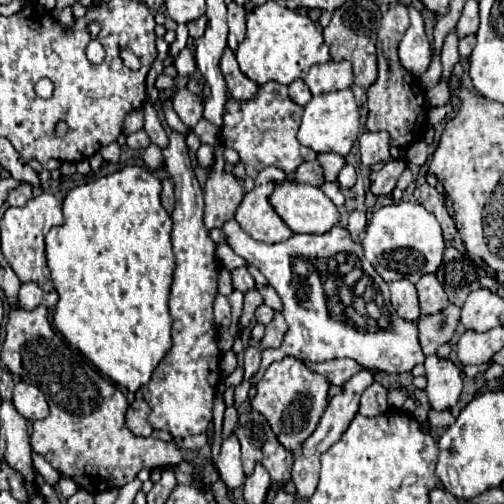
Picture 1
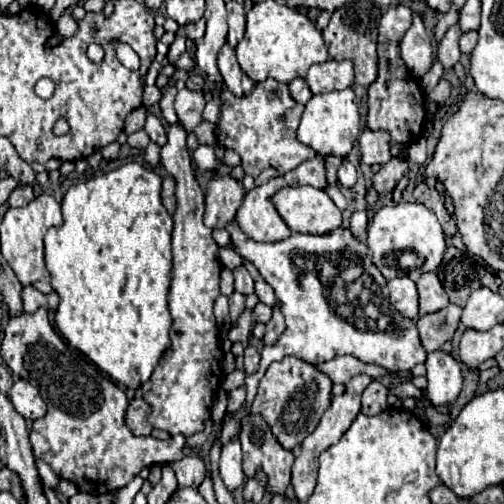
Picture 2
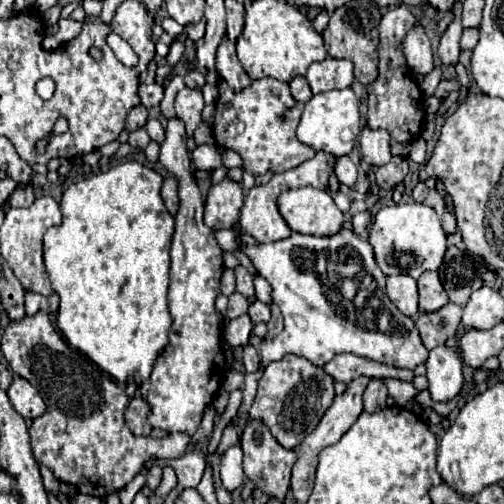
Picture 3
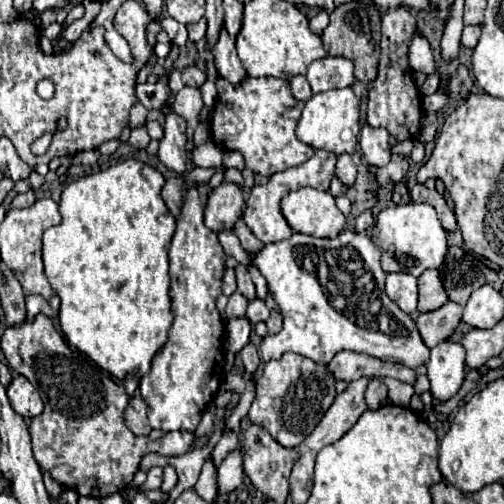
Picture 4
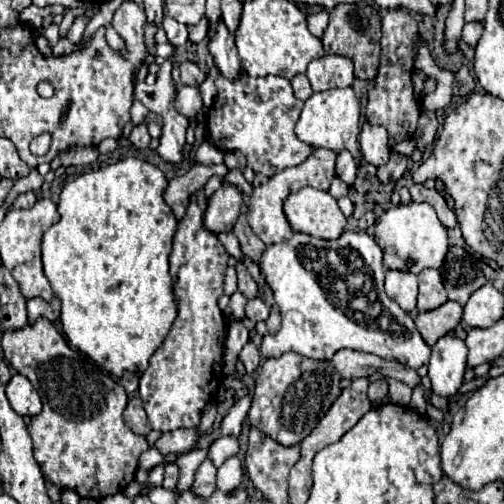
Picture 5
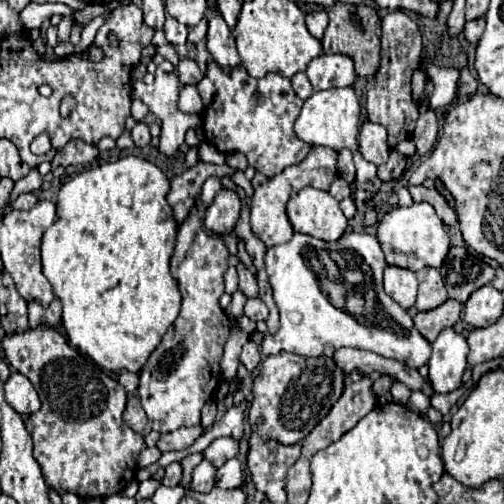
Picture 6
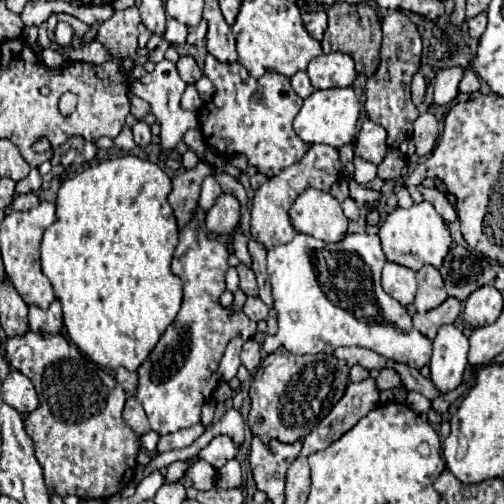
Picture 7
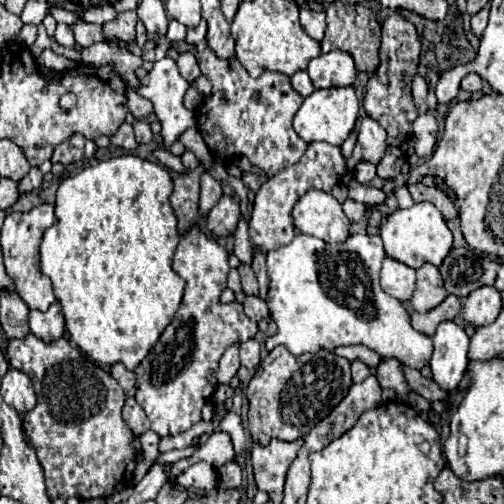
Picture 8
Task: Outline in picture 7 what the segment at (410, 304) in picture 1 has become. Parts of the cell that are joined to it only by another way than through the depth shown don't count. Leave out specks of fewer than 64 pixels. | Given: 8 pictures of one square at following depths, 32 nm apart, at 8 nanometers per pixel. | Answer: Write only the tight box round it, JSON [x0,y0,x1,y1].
[382,262,416,306]

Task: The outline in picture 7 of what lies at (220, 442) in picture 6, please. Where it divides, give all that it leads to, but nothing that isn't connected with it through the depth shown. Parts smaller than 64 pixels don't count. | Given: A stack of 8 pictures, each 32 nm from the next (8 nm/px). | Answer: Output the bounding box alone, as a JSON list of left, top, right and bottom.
[198,436,238,468]

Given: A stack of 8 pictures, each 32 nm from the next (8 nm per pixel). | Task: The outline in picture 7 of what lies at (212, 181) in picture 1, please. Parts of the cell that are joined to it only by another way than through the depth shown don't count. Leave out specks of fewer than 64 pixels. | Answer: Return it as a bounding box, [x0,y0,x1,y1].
[206,194,240,234]

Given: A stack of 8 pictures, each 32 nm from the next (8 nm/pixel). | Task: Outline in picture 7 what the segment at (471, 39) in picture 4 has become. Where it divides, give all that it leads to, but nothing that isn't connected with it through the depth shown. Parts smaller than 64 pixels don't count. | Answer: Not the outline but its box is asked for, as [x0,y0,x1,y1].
[468,12,486,40]

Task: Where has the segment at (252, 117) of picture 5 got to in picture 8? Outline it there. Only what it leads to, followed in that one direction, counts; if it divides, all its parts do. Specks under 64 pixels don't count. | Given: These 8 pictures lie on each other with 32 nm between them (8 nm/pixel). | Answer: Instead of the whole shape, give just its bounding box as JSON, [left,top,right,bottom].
[196,48,308,177]

